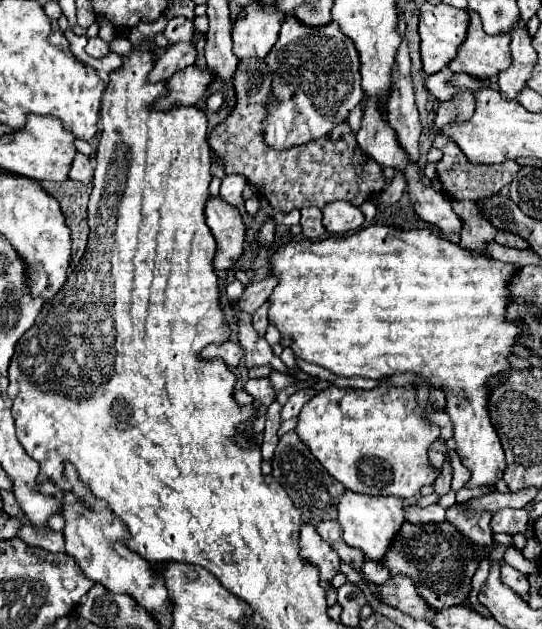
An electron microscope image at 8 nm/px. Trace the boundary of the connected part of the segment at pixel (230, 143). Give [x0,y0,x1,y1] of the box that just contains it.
[209,59,385,213]

